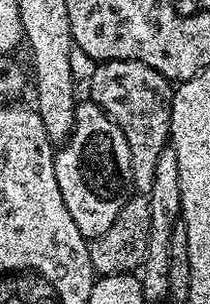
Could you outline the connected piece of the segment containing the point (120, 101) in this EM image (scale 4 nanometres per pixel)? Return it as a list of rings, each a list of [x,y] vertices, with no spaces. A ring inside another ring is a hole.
[[[113,59],[96,64],[89,80],[90,104],[101,107],[125,135],[131,156],[131,184],[134,192],[145,195],[153,187],[153,174],[157,172],[157,158],[171,140],[172,82],[165,75],[145,67],[133,59]]]

